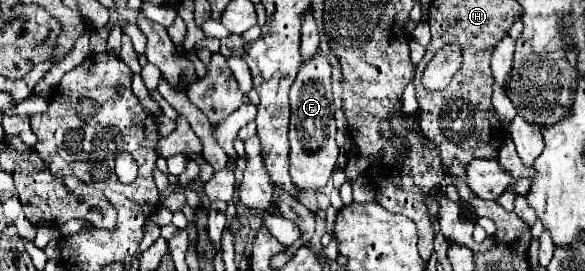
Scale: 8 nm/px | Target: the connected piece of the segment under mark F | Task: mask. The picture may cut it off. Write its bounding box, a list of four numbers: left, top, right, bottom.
[289,50,339,190]

